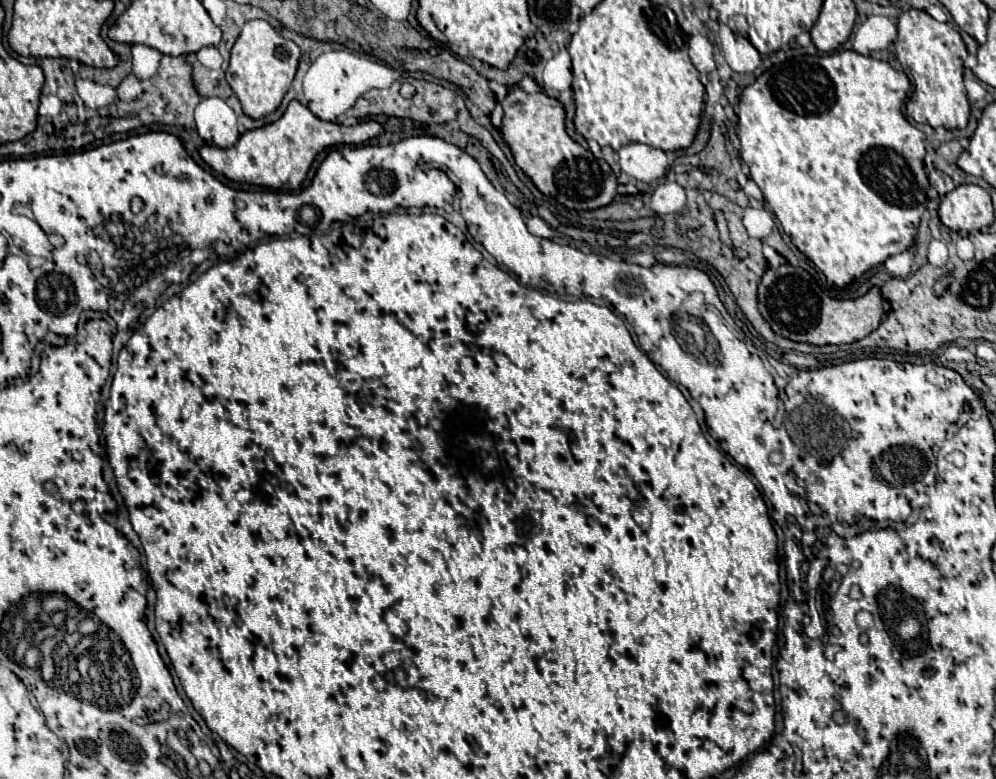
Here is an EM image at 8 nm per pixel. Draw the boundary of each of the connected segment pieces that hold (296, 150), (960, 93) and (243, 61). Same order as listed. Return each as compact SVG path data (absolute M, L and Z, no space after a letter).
M291 101L279 121L247 131L229 149L205 145L199 149L199 155L213 171L225 175L227 179L235 183L247 183L247 185L269 187L269 189L279 189L279 191L295 191L301 187L303 179L307 177L307 171L317 151L329 149L333 145L343 145L343 143L359 145L359 143L369 141L371 137L377 137L381 131L383 131L381 125L375 121L357 123L351 127L321 121L305 105L301 105L299 101Z
M919 9L901 13L897 31L897 59L915 83L913 95L907 103L909 115L917 123L929 123L933 129L965 129L969 121L969 101L963 87L963 59L967 57L967 49L961 35L951 25L939 23L929 13Z
M253 19L243 25L241 35L237 37L231 49L231 61L227 67L227 83L239 97L243 113L247 117L261 119L279 107L283 95L291 87L299 57L301 57L299 47L293 41L283 39L267 21Z

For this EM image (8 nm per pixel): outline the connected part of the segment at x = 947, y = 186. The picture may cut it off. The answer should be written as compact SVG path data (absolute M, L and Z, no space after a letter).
M934 170L928 175L929 182L940 196L945 195L955 188L953 180L947 174L940 170Z

